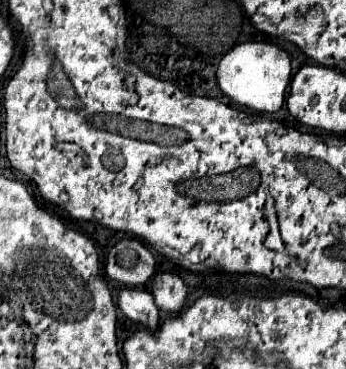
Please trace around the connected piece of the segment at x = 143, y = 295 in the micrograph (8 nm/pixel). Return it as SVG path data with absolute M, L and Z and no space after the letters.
M123 287L117 297L117 305L125 317L147 329L157 329L159 309L155 307L153 295L145 287Z

